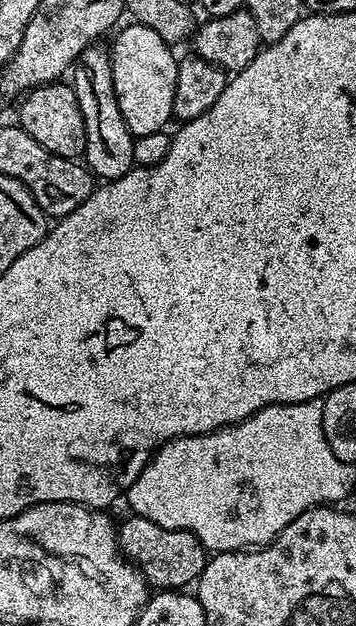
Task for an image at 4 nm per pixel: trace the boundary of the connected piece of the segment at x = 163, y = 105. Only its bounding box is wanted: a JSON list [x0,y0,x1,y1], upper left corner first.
[108,24,179,138]

